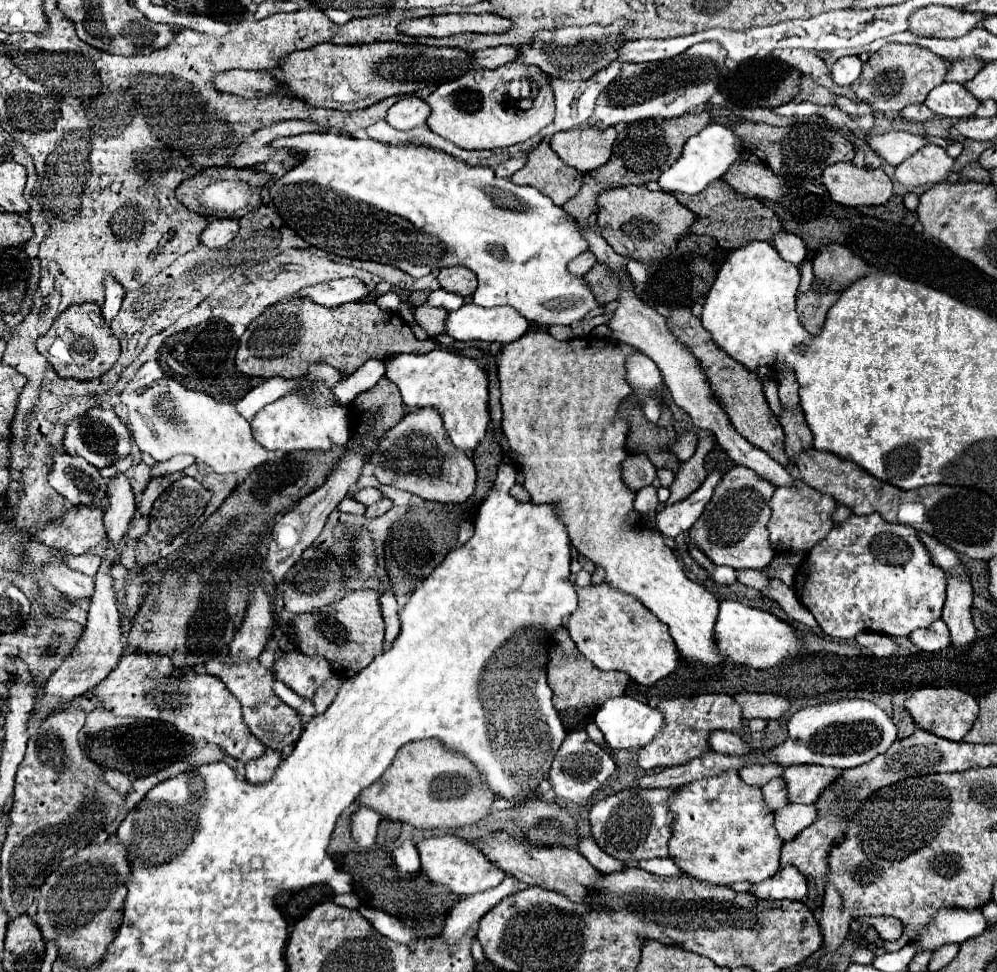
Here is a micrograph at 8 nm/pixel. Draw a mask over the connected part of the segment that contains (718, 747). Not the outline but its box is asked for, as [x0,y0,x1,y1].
[708,730,758,754]

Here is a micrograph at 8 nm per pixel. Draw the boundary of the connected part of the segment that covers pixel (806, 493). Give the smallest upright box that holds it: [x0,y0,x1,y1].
[768,480,836,554]

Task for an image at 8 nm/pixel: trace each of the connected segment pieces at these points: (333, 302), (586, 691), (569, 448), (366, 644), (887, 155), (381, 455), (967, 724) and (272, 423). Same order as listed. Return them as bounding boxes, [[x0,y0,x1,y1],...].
[[296,278,368,306],[548,628,628,710],[498,330,722,666],[290,590,384,678],[866,130,928,166],[368,408,476,504],[906,688,978,742],[252,394,350,452]]

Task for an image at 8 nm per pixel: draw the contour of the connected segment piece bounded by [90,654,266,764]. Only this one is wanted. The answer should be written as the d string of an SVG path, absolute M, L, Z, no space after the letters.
M126 654L120 658L118 666L114 666L112 672L98 686L94 686L90 694L96 696L102 706L114 712L116 716L140 716L148 720L170 722L178 732L192 736L194 740L206 740L220 746L228 756L242 764L256 760L266 752L262 748L262 742L258 742L258 738L254 738L250 730L246 730L246 724L242 722L240 702L230 694L230 690L226 690L226 686L222 686L222 680L210 674L196 674L194 670L186 670L186 674L182 674L182 670L176 670L172 666L172 660L168 658L146 658L146 654Z

